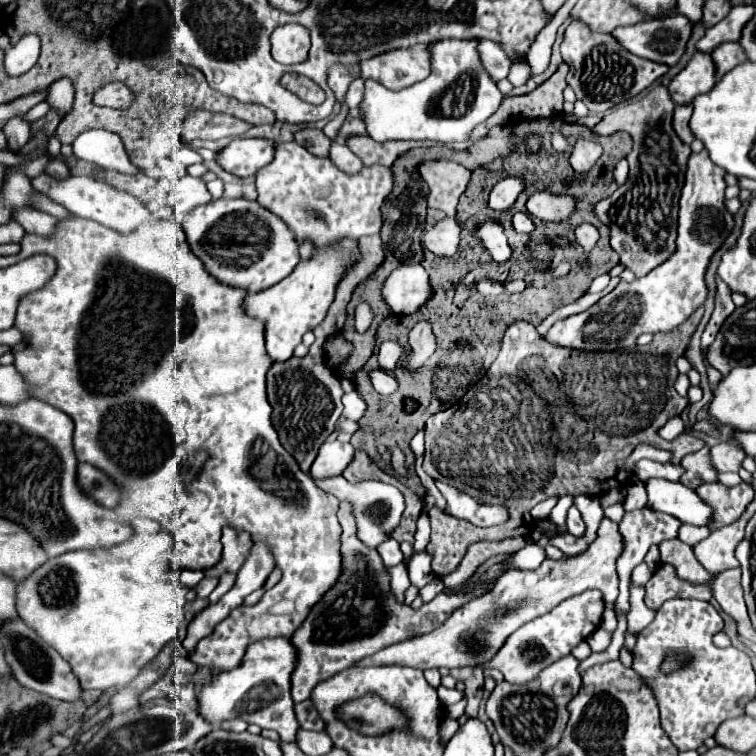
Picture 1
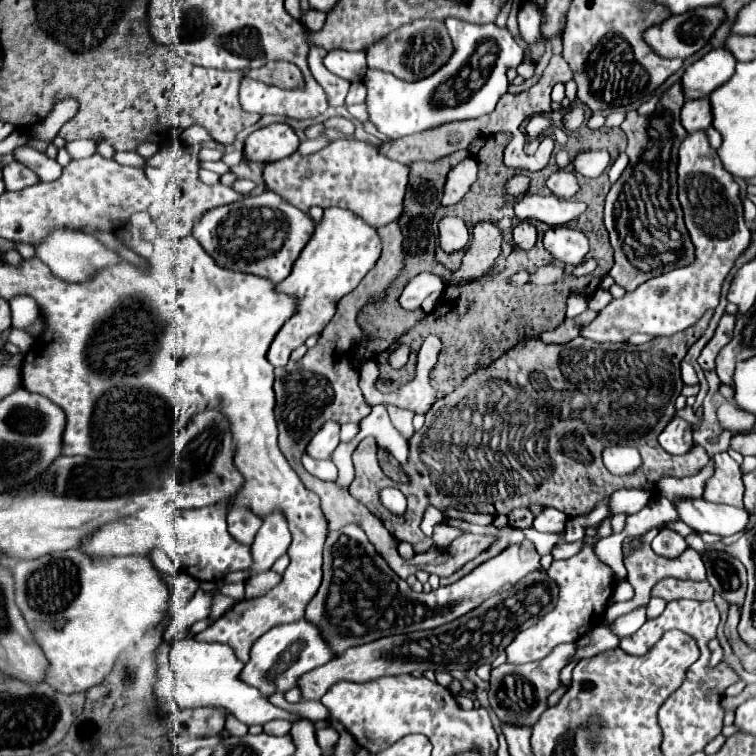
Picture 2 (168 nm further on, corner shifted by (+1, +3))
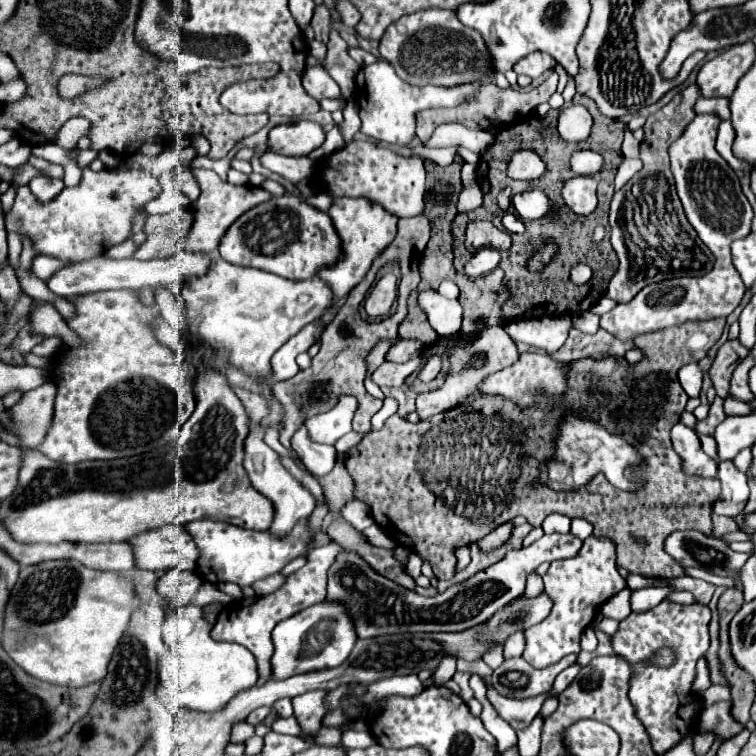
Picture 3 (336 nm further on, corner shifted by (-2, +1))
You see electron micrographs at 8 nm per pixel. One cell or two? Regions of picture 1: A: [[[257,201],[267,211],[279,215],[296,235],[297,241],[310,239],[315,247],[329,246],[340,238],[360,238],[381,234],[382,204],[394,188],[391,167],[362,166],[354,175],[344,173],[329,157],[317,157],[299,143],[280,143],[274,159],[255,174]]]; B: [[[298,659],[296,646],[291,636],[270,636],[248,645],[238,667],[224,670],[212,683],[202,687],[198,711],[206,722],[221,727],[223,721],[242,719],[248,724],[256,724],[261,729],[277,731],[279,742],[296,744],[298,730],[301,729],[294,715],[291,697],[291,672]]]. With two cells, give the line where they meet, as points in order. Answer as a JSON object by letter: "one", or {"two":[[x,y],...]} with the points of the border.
{"A":"one","B":"one"}

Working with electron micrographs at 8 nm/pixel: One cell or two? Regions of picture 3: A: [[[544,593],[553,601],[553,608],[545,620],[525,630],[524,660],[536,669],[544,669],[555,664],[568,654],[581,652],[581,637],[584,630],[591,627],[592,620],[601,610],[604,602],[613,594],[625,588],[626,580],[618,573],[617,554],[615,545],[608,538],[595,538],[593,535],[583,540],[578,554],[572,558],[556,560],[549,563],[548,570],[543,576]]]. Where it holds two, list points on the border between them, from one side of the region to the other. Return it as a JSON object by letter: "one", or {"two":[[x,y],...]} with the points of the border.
{"A":"one"}

